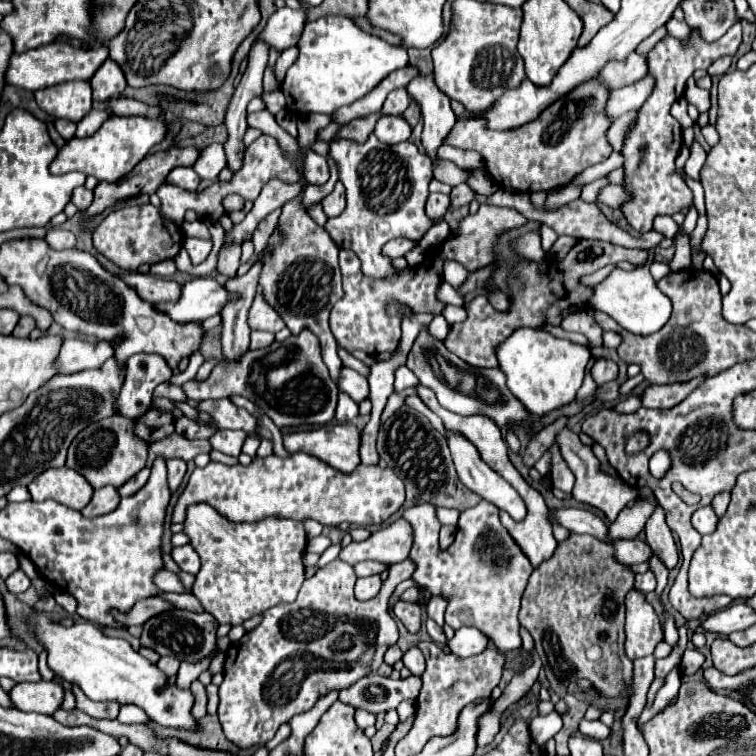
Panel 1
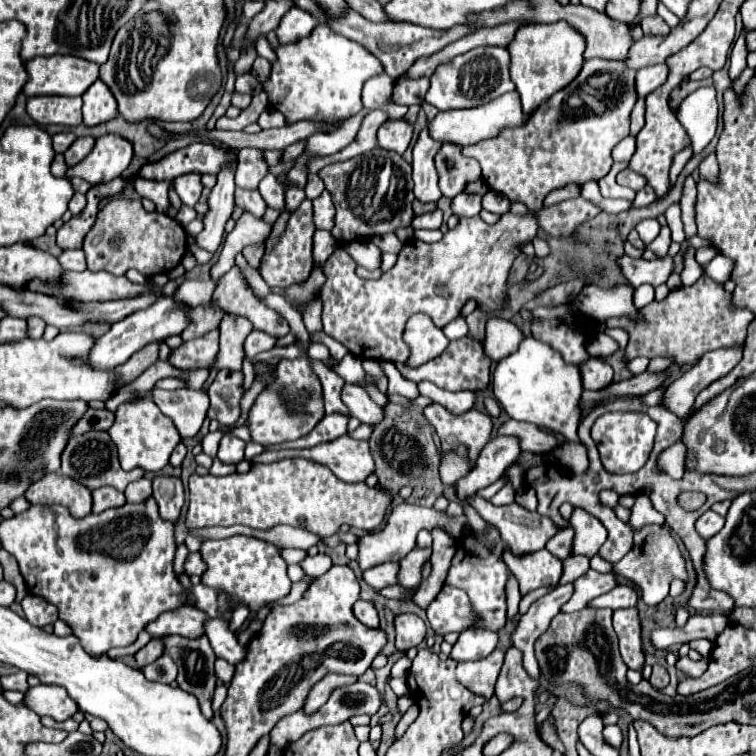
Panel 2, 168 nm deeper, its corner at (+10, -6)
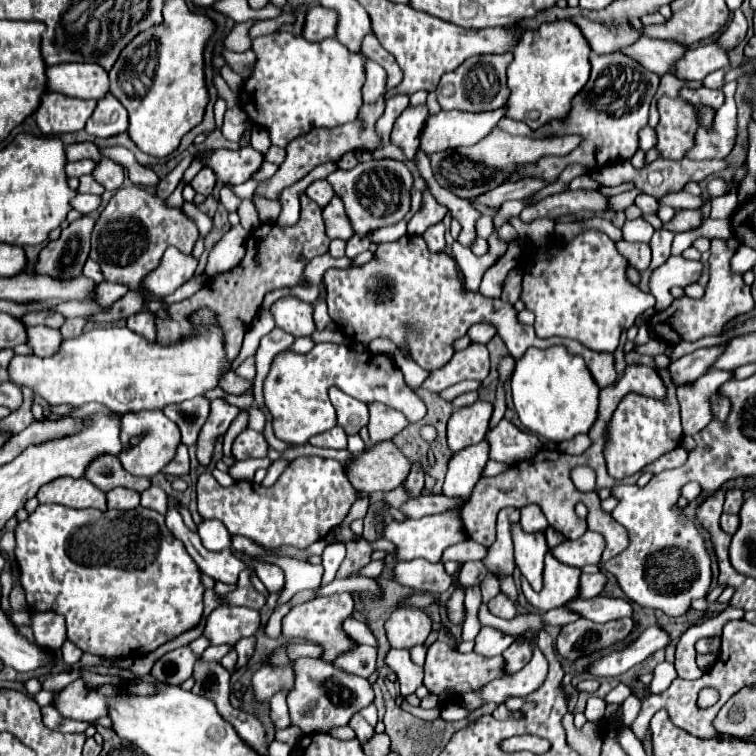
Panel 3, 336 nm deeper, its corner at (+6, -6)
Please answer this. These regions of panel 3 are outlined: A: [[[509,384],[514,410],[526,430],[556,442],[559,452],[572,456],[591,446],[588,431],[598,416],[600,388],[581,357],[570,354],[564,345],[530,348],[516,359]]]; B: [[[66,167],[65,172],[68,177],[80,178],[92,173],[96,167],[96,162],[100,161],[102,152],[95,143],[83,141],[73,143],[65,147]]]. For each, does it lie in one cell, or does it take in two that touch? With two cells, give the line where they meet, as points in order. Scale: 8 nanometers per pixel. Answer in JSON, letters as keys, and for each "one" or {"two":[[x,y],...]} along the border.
{"A":{"two":[[587,434],[578,433],[567,440],[557,443]]},"B":{"two":[[67,162],[85,158],[95,162]]}}

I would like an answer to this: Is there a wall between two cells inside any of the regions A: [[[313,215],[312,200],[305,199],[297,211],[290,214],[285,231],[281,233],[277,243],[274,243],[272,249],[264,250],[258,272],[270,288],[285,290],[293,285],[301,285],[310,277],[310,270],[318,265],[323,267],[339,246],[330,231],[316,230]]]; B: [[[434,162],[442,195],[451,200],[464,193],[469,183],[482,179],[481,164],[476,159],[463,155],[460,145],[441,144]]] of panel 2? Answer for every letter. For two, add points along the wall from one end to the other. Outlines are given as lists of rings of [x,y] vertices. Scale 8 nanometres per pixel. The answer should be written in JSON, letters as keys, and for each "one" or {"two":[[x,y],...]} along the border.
{"A":{"two":[[316,230],[313,234],[313,248],[311,252],[314,265]]},"B":"one"}

